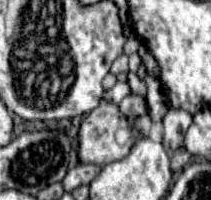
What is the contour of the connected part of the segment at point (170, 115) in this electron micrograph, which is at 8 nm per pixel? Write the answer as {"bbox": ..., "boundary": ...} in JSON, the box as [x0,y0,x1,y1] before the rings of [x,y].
{"bbox":[162,108,192,150],"boundary":[[[168,108],[162,122],[164,122],[164,146],[168,150],[180,148],[186,130],[192,124],[192,114],[180,108]]]}

